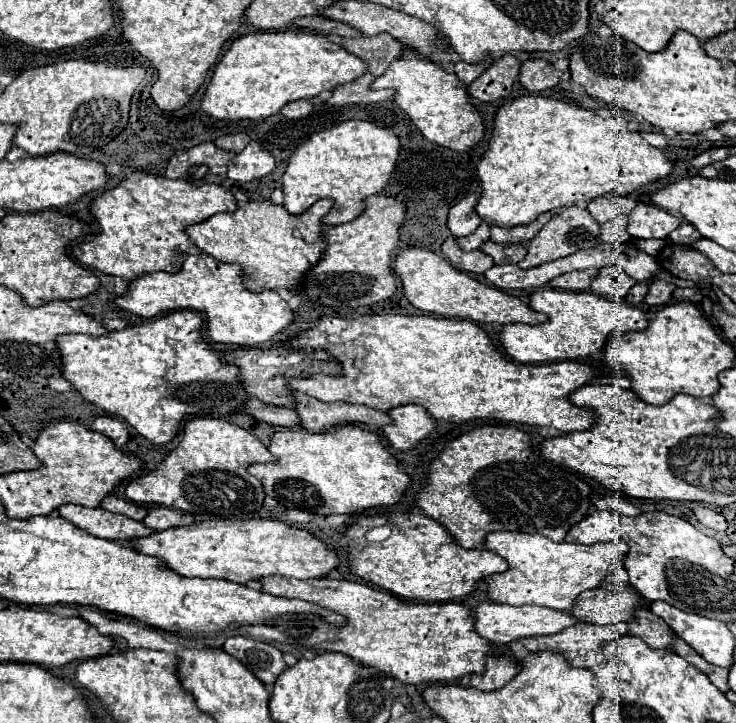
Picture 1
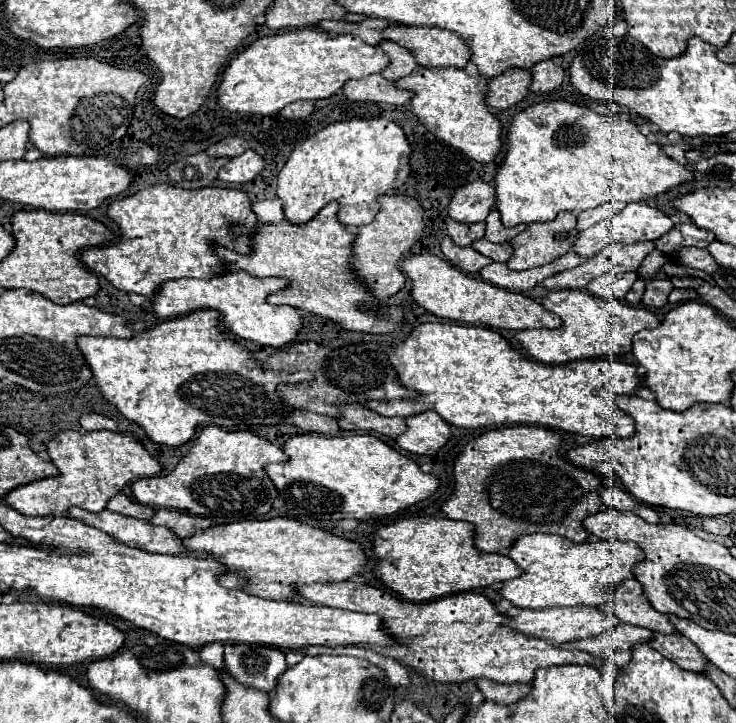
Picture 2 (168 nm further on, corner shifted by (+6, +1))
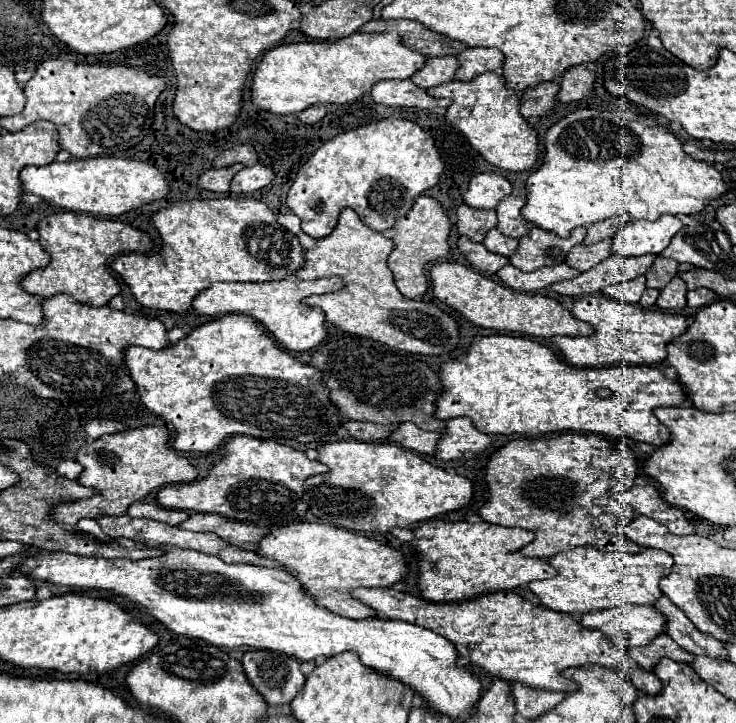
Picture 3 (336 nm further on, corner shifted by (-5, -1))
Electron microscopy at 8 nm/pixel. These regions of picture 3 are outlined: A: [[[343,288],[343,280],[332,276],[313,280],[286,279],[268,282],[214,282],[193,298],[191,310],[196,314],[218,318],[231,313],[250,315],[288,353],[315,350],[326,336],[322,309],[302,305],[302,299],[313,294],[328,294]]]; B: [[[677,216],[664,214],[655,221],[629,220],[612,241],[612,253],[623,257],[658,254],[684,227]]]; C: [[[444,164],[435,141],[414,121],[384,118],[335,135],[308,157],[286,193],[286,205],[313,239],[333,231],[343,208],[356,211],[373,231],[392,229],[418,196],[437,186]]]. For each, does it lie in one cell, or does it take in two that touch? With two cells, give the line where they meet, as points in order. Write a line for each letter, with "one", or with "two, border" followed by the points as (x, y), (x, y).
A: one
B: one
C: one

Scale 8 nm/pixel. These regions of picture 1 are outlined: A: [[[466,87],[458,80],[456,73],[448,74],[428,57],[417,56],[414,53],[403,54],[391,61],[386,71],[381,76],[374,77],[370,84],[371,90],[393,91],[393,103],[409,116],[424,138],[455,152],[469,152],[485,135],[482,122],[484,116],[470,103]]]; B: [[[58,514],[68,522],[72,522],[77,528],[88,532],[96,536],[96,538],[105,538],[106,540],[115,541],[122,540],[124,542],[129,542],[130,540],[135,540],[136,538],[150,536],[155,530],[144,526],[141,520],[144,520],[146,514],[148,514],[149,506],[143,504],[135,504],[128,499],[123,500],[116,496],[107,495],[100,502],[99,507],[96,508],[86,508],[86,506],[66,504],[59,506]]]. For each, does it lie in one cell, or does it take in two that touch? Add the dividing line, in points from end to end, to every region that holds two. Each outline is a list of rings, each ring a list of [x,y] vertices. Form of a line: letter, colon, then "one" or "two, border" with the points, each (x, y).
A: one
B: two, border (99, 507), (120, 514), (140, 521)

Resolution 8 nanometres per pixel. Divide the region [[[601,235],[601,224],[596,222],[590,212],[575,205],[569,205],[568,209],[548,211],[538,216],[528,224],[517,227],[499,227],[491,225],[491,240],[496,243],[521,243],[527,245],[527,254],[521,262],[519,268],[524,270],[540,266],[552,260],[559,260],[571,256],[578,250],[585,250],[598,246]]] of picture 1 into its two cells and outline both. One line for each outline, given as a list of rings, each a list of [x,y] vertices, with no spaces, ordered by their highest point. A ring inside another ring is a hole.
[[[569,205],[568,209],[557,211],[554,218],[544,225],[538,235],[534,236],[533,240],[527,243],[527,254],[521,262],[519,268],[524,270],[540,266],[552,260],[559,260],[571,256],[578,250],[585,250],[598,246],[601,235],[601,224],[596,222],[590,212],[584,208],[578,208],[575,205]]]
[[[548,211],[538,216],[536,220],[532,220],[528,224],[519,225],[517,227],[499,227],[491,225],[491,240],[496,243],[521,243],[527,245],[538,232],[542,230],[551,218],[554,218],[555,211]]]

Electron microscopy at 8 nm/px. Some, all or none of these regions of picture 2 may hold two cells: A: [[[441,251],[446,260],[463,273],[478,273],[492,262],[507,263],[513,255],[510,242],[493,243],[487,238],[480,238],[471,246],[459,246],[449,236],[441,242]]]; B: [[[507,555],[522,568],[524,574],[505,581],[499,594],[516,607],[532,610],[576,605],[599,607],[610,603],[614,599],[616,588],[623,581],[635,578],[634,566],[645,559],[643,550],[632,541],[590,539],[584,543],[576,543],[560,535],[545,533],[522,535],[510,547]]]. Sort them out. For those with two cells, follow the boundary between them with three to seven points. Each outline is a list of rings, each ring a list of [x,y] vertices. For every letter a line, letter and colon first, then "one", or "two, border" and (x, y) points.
A: two, border (470, 246), (481, 252), (492, 261)
B: one

